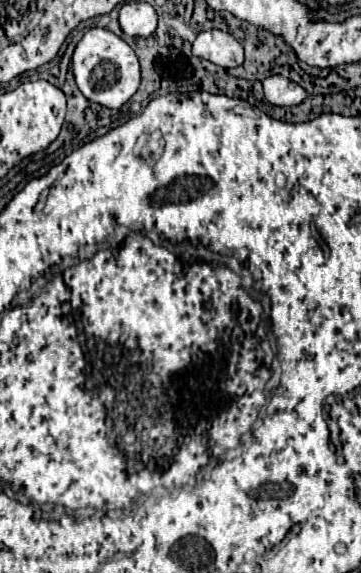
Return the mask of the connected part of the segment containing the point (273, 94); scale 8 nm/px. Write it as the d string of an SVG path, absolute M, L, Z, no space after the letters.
M281 75L267 77L263 81L263 91L265 91L265 99L277 107L293 107L293 105L299 105L307 97L301 85Z

